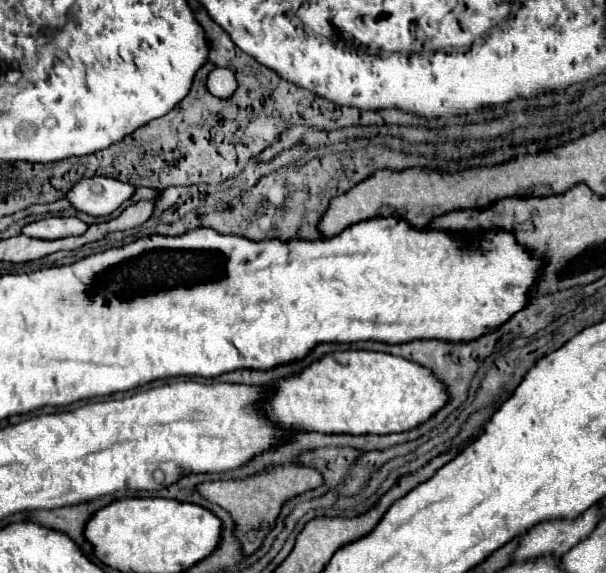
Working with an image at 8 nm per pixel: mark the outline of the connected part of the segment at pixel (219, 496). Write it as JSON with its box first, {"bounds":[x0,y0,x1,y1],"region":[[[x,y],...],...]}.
{"bounds":[198,465,322,555],"region":[[[272,465],[260,473],[254,473],[244,479],[230,481],[208,481],[198,485],[198,493],[210,503],[226,509],[234,521],[234,537],[242,545],[244,555],[252,555],[264,541],[266,533],[274,527],[276,517],[282,509],[282,503],[294,495],[310,491],[322,485],[322,475],[312,467],[304,465]]]}

